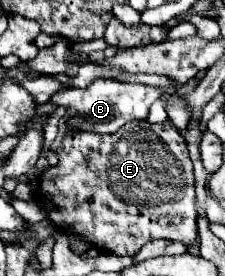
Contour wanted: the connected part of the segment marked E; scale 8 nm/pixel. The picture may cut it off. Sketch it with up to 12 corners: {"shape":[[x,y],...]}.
{"shape":[[172,122],[66,134],[36,200],[116,256],[198,244]]}

